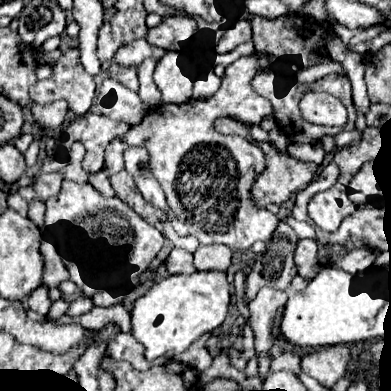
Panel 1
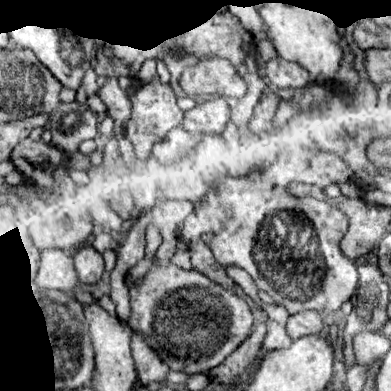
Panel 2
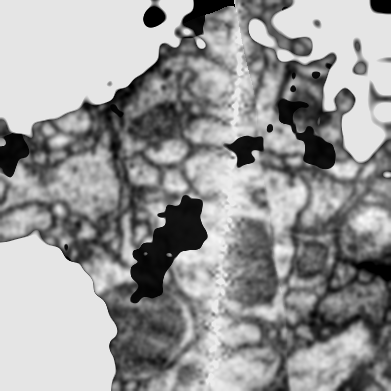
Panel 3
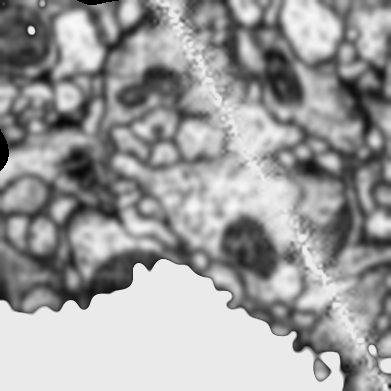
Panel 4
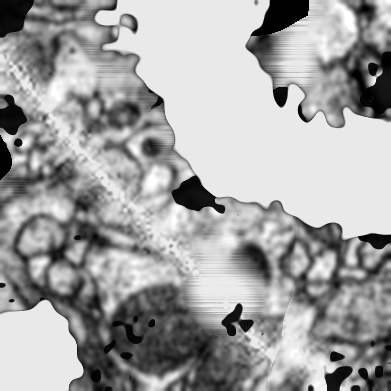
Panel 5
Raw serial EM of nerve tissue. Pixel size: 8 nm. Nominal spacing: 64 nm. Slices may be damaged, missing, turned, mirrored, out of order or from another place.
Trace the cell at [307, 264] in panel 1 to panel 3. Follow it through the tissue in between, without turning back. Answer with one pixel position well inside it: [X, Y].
[344, 272]

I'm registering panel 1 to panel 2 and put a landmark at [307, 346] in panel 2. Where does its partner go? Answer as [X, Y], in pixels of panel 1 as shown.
[211, 281]

